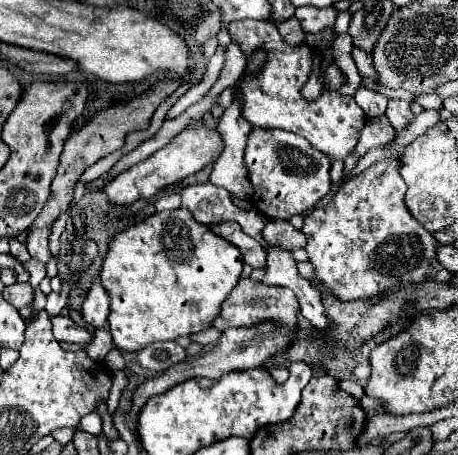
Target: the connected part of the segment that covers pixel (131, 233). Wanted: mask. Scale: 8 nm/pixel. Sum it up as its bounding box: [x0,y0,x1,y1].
[102,209,242,351]

